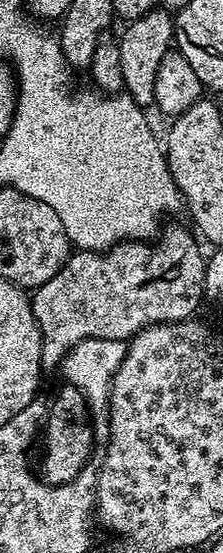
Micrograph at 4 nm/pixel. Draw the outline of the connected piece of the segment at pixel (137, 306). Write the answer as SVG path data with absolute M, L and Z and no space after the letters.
M169 226L152 242L128 240L118 242L110 250L102 252L76 249L53 276L53 280L34 291L31 307L43 337L44 367L58 367L69 348L73 348L73 344L81 344L83 338L130 340L147 326L156 326L162 322L186 322L194 315L191 313L198 308L199 301L205 298L205 254L199 251L195 243L196 235L190 229L187 231L183 226Z

